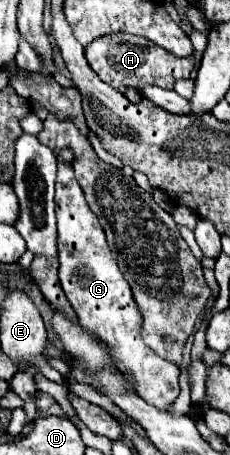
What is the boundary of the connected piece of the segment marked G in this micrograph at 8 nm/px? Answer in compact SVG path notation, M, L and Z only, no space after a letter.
M68 162L58 164L56 176L56 218L58 218L58 260L60 260L60 284L62 290L78 314L80 324L94 332L96 340L100 340L108 352L112 352L112 360L122 372L128 372L132 380L136 380L136 392L142 400L152 404L158 410L168 410L180 394L178 376L180 368L152 352L142 336L140 324L142 316L138 312L136 302L132 302L132 292L122 272L118 270L116 260L110 254L104 230L100 222L88 208L82 188L78 186L72 166Z

